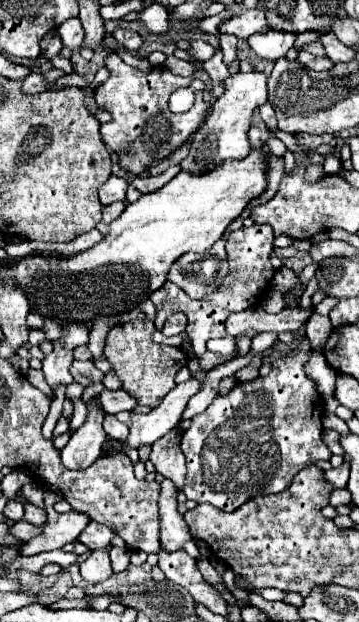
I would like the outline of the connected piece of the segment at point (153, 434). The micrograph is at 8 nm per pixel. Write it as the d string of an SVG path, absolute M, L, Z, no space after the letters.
M191 375L189 381L175 385L175 389L147 415L139 415L133 411L117 413L117 419L129 427L127 445L137 449L139 445L153 445L159 437L167 435L173 427L179 425L181 413L187 407L189 399L199 391L199 379Z

